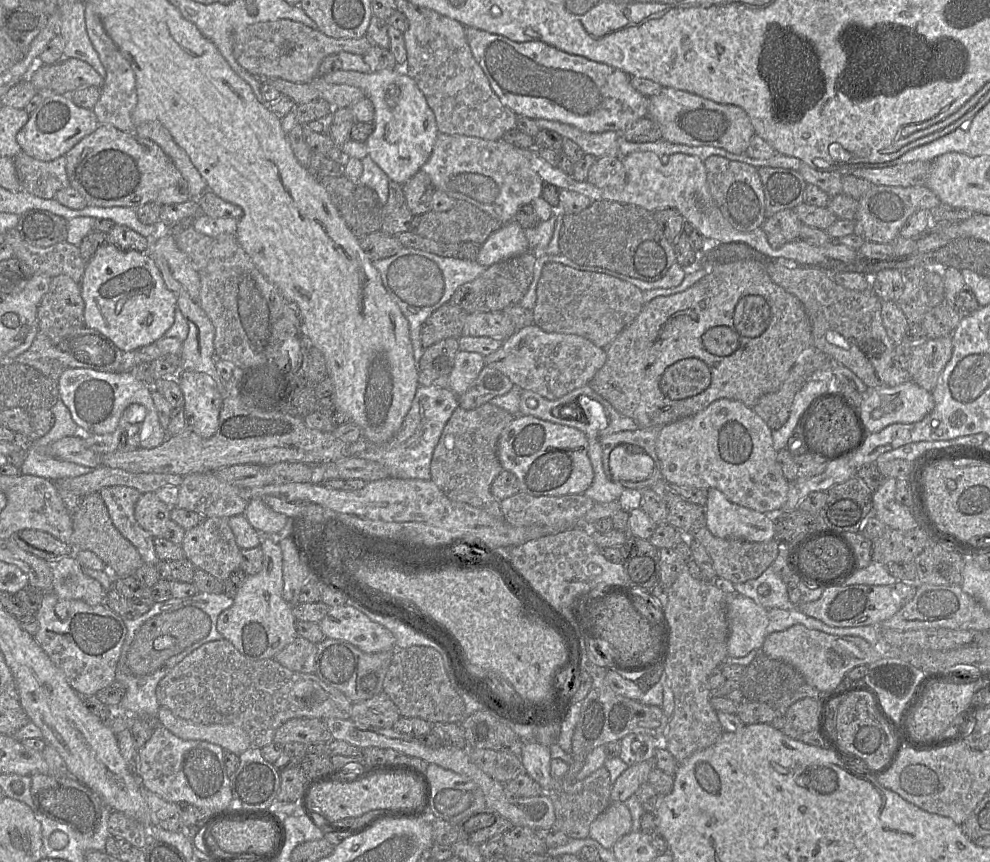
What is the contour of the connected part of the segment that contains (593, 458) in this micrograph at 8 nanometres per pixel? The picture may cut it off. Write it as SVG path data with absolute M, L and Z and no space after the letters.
M587 437L588 455L594 471L594 479L591 486L583 493L595 503L618 501L624 487L610 481L603 468L602 457L596 437Z

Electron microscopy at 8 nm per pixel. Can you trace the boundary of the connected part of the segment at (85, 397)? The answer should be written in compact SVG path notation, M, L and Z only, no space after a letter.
M87 368L65 370L58 382L59 398L70 411L73 421L85 435L109 434L116 430L120 418L132 404L142 405L146 409L140 431L140 447L151 449L161 445L167 438L162 428L156 407L152 399L152 387L140 382L134 371L124 373L100 372Z

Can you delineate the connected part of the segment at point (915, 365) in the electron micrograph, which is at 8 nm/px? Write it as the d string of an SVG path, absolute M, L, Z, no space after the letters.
M951 336L928 339L912 348L912 358L908 368L910 378L920 387L932 392L941 372L952 356Z

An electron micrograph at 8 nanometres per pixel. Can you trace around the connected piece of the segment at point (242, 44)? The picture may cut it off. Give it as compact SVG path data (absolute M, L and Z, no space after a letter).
M290 19L249 25L236 31L233 37L233 54L242 68L255 76L277 77L296 83L309 83L320 76L319 66L328 55L350 52L363 56L372 46L366 35L359 39L333 38Z

